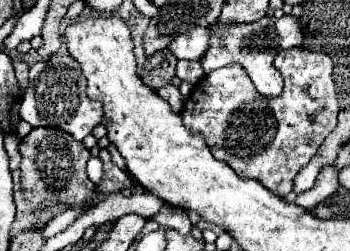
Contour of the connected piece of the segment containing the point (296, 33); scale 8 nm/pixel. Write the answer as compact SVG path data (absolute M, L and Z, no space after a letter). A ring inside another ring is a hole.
M264 16L258 22L252 24L234 24L234 26L214 26L212 28L212 42L210 48L206 52L206 56L200 60L202 68L206 74L210 74L216 68L228 66L228 64L240 64L244 66L244 70L248 72L250 80L254 82L254 86L268 98L274 98L282 92L282 78L276 76L272 66L272 60L276 56L278 50L282 48L292 48L292 46L302 46L304 42L304 32L302 32L302 24L298 18L294 16L282 16L282 18L274 18L274 16Z

